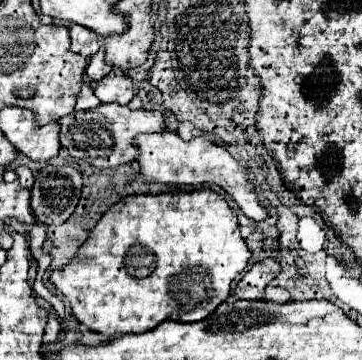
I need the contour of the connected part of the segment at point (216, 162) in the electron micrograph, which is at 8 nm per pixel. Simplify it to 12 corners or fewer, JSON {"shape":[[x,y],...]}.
{"shape":[[142,134],[140,174],[162,184],[214,184],[262,222],[246,168],[204,136]]}

